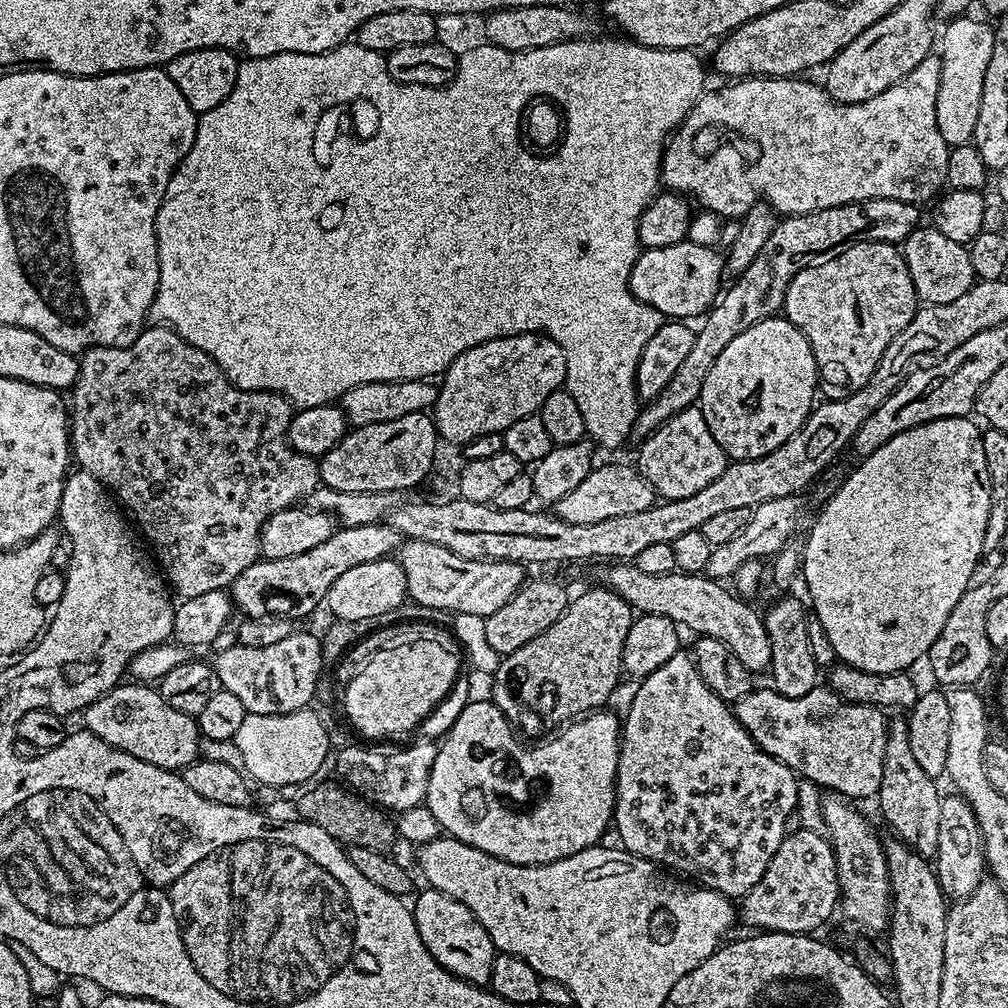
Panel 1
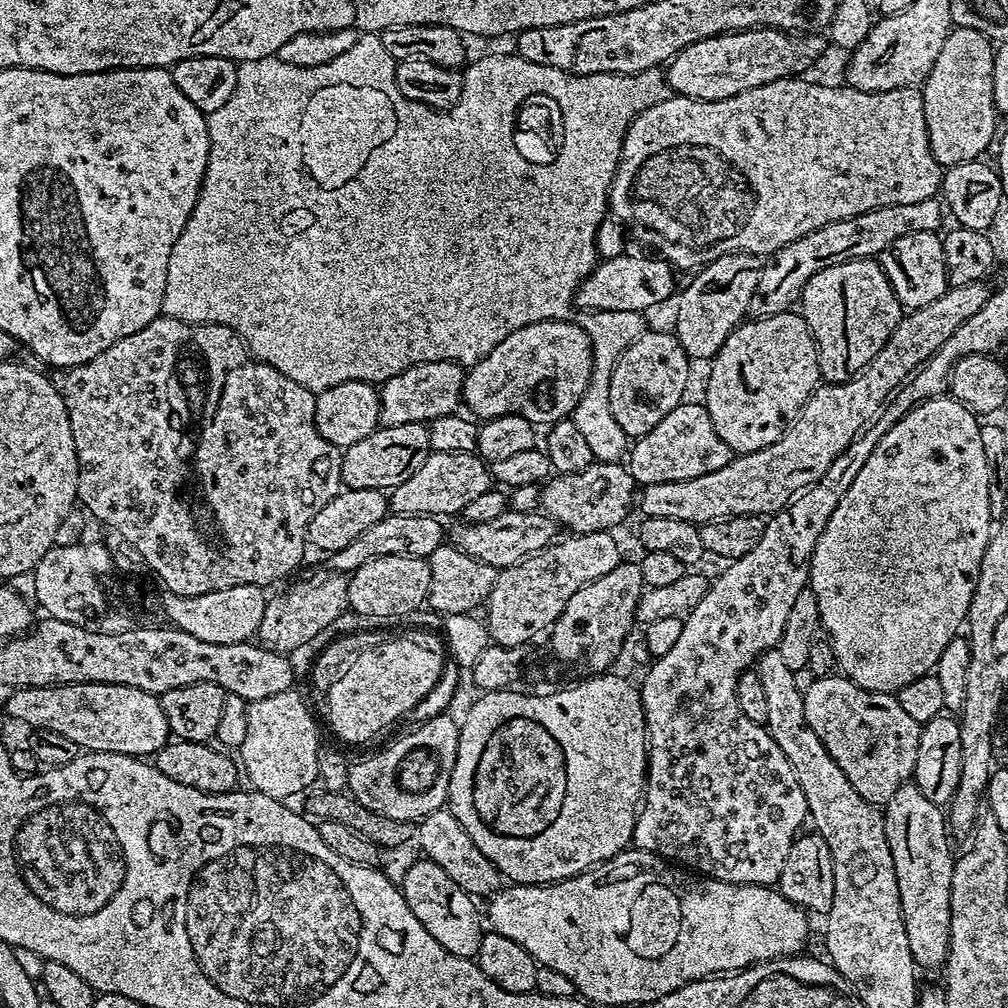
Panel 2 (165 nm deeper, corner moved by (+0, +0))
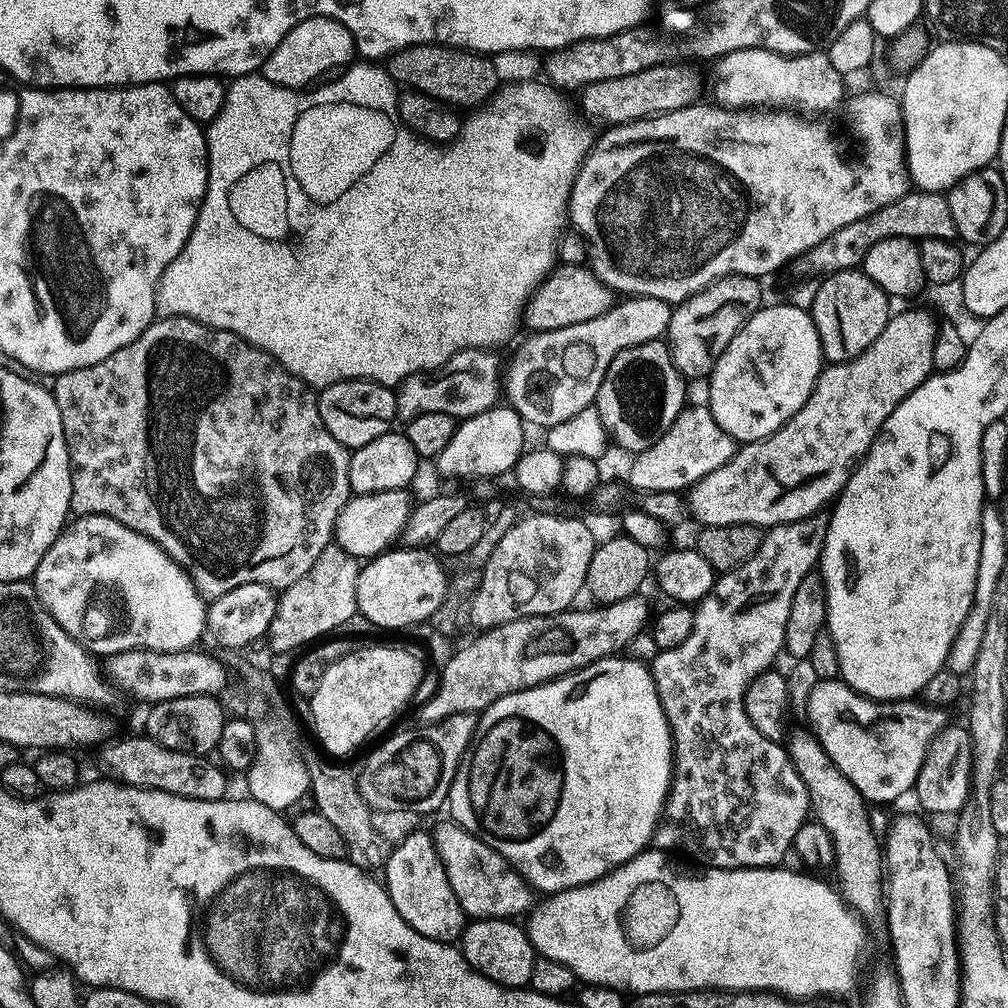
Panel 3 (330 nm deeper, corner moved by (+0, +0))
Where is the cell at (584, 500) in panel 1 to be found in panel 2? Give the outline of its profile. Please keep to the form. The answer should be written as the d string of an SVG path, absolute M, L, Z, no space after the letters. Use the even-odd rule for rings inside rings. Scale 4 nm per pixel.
M979 280L970 282L966 286L949 286L942 294L942 298L930 302L925 308L915 309L911 313L912 320L901 319L900 325L893 330L891 338L885 342L882 350L864 372L842 383L824 382L817 385L811 397L804 403L797 418L791 421L777 442L760 450L741 453L733 457L733 460L726 466L711 471L709 474L700 475L698 478L643 485L638 492L638 506L640 504L641 510L644 511L643 515L645 517L678 518L682 522L690 522L699 526L711 520L720 520L724 516L737 516L738 514L769 516L774 512L779 512L792 496L817 481L829 469L834 458L849 445L857 433L863 431L863 428L882 409L892 393L912 374L917 365L930 359L939 350L940 345L946 342L946 338L950 338L950 334L954 334L954 330L958 330L958 326L962 326L962 322L966 322L974 314L978 314L978 310L982 310L982 306L986 306L990 295L990 288L987 288L986 285L984 280Z

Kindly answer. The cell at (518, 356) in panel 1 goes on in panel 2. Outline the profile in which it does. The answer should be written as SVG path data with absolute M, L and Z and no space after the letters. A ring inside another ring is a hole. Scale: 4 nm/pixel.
M571 319L543 320L522 326L514 330L514 334L502 338L486 358L467 369L463 407L468 407L467 411L481 421L493 420L496 416L521 416L533 426L550 426L556 420L571 417L592 377L592 339L586 334L583 323L572 323Z

